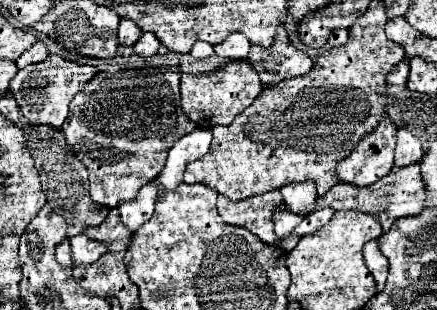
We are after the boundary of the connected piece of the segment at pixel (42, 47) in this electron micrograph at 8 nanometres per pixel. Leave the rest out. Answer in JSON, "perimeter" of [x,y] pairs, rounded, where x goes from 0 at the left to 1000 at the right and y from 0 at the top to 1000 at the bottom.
{"perimeter":[[[87,129],[69,161],[59,161],[59,168],[37,194],[37,213],[41,213],[41,219],[55,219],[55,213],[64,213],[64,206],[96,200],[105,181],[110,181],[110,148],[105,148],[96,129]]]}

